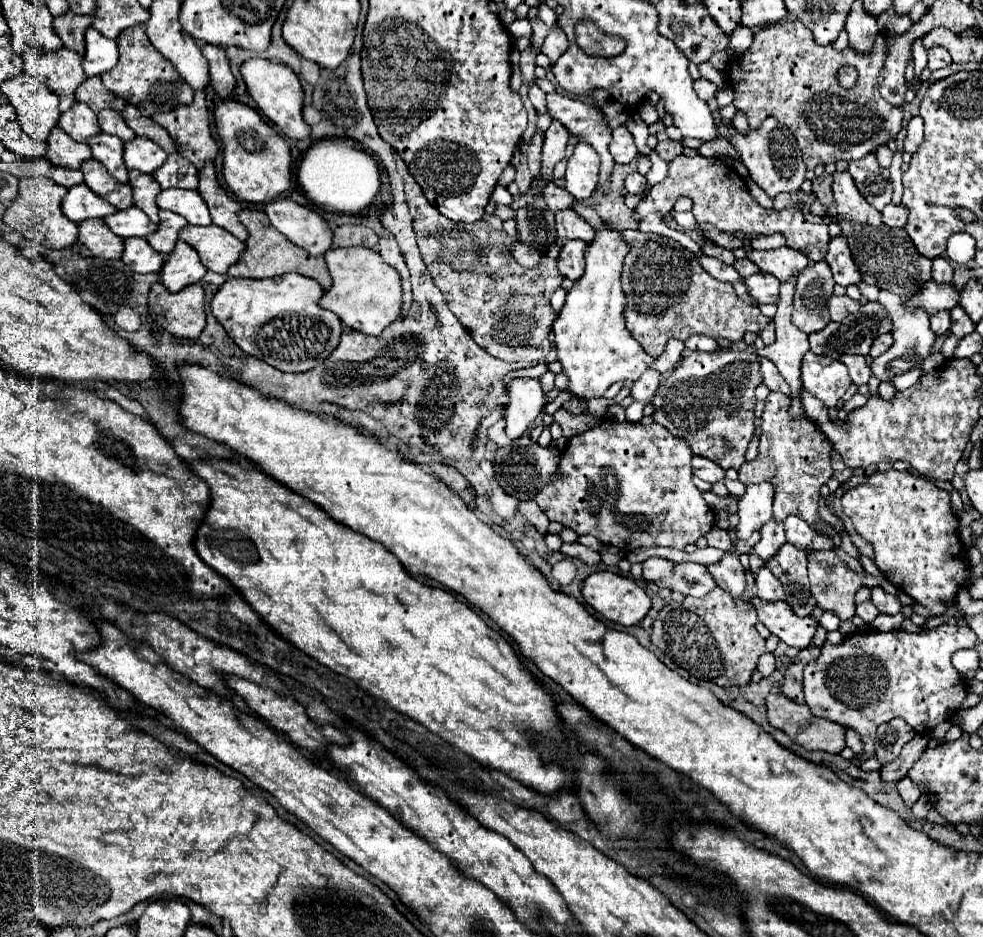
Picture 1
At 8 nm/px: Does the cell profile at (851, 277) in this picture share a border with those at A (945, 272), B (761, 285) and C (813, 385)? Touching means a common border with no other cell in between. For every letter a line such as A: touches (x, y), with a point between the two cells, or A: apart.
A: apart
B: apart
C: apart

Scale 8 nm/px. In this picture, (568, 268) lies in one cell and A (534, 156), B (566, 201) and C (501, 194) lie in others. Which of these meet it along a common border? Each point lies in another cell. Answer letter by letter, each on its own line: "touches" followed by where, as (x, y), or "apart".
A: apart
B: apart
C: apart

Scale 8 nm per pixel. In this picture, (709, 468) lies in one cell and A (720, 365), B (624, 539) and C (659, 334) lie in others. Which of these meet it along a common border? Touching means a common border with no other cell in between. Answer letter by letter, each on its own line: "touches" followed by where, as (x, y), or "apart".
A: touches (711, 460)
B: touches (691, 466)
C: apart

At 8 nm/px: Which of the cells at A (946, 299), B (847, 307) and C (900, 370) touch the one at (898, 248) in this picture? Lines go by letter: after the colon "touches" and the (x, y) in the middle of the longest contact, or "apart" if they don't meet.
A: touches (919, 292)
B: apart
C: touches (892, 292)

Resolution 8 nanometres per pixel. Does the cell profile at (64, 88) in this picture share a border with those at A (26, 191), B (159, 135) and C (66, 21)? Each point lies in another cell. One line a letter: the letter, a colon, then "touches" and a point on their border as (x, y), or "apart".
A: apart
B: apart
C: touches (73, 50)

